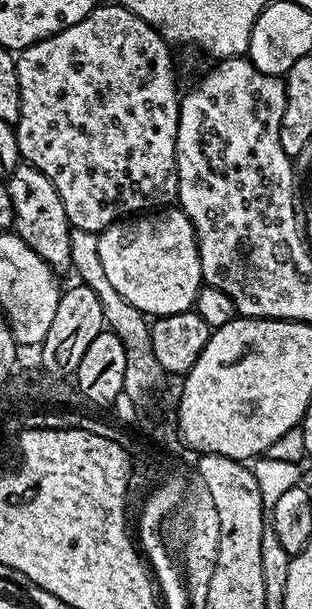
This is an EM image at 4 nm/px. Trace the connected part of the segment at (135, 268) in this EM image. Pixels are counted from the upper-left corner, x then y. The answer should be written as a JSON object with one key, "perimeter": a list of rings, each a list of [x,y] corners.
{"perimeter":[[[163,207],[158,211],[131,215],[113,222],[98,234],[97,248],[106,278],[113,283],[114,290],[144,315],[152,318],[186,313],[194,306],[199,290],[205,285],[201,271],[201,255],[195,238],[193,223],[178,207]]]}

